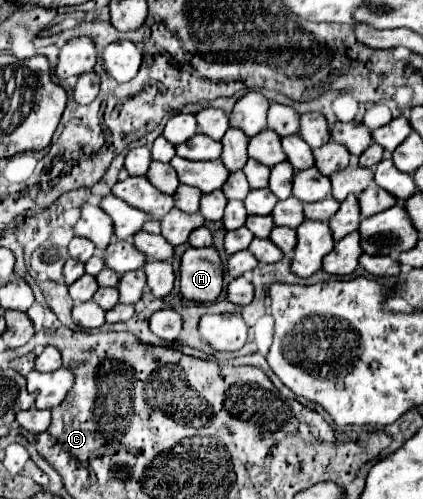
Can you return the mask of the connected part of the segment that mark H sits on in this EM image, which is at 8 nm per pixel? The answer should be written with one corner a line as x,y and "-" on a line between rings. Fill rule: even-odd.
188,248
180,264
180,292
186,300
212,302
222,292
222,260
216,248

